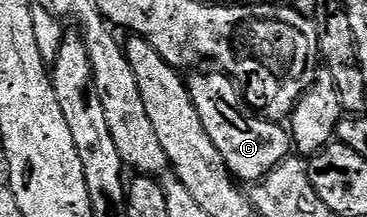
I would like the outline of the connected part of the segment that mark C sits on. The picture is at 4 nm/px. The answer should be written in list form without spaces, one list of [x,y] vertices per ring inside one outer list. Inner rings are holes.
[[[223,71],[214,72],[199,73],[190,78],[193,107],[197,107],[205,135],[209,135],[209,139],[213,139],[213,147],[221,151],[221,159],[227,164],[232,177],[240,182],[258,183],[287,160],[293,149],[290,132],[282,124],[265,121],[252,113],[234,76]]]

